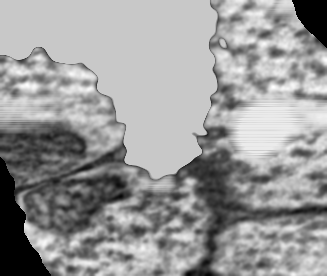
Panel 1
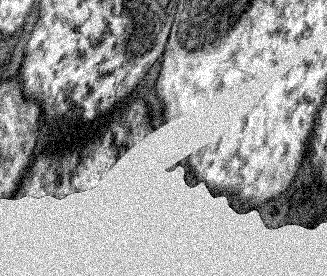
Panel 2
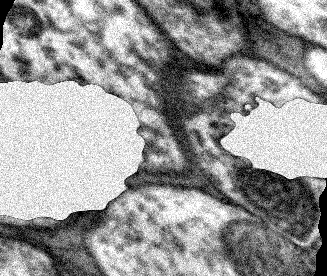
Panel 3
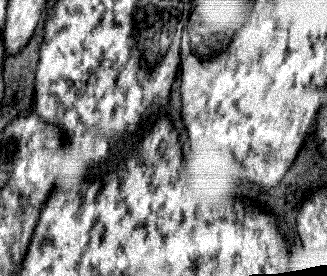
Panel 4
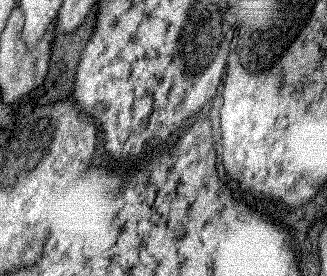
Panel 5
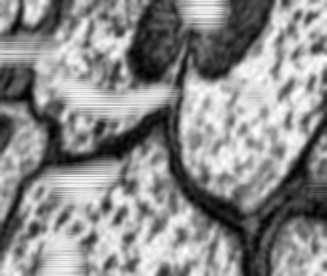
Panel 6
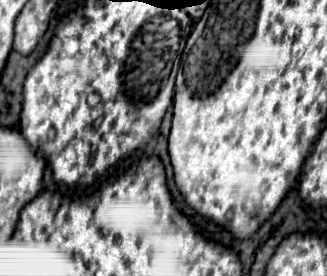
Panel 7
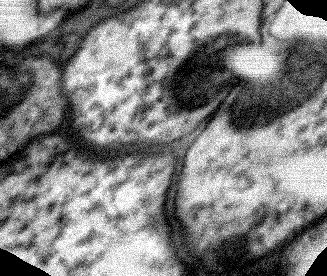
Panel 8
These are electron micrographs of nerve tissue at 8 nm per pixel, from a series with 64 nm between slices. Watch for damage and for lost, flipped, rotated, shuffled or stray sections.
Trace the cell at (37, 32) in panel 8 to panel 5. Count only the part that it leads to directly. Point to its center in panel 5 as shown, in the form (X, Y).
(19, 69)

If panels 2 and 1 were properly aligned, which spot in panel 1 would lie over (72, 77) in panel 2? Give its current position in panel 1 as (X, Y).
(177, 217)

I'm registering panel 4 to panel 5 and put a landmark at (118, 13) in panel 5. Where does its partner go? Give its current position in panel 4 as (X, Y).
(68, 27)

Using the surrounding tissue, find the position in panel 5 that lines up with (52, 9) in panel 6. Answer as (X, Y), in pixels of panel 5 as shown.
(96, 16)

